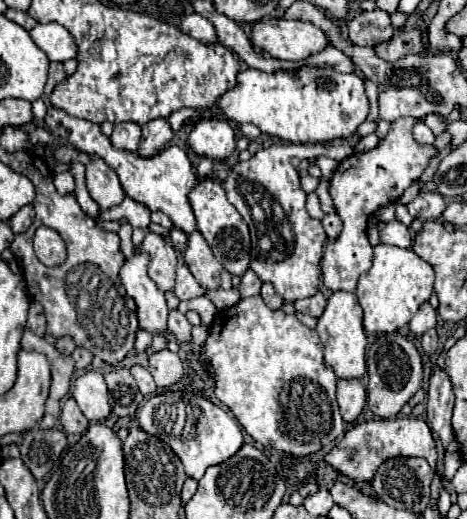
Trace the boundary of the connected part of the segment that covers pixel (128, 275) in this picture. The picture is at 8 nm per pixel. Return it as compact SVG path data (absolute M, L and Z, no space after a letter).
M142 251L128 257L120 271L120 281L126 293L136 301L136 313L140 327L150 333L166 331L168 307L164 293L156 287L156 283L148 277L150 257Z

